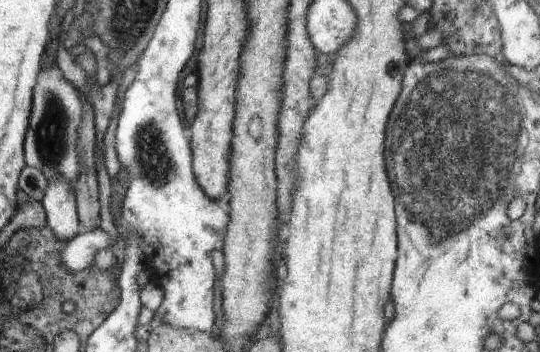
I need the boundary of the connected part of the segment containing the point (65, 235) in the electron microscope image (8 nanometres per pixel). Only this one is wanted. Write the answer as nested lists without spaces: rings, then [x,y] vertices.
[[[62,180],[48,185],[41,201],[45,209],[47,225],[59,240],[72,240],[82,230],[76,213],[74,191]]]

